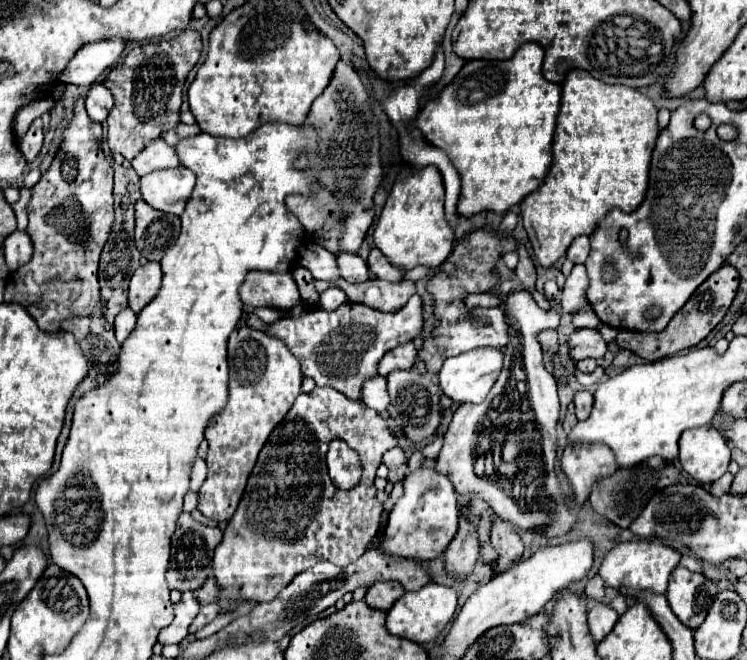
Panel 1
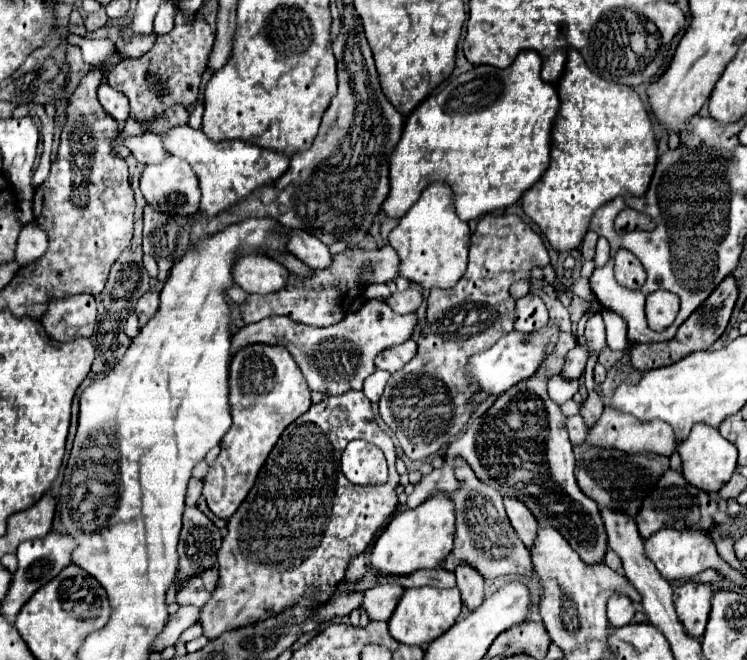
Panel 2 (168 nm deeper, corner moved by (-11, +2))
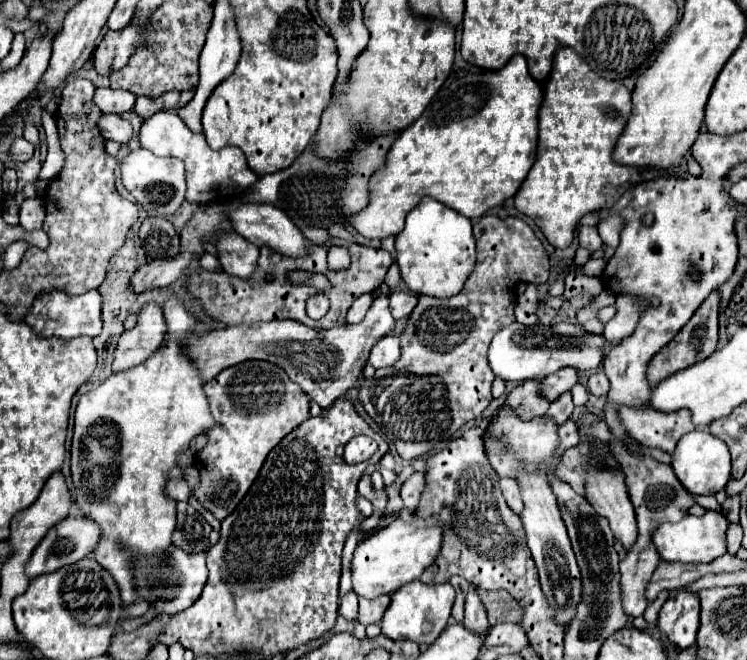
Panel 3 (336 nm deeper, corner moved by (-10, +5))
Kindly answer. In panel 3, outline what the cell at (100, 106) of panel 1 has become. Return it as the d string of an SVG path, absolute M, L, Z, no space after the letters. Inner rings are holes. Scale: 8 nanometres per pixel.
M99 87L95 91L95 105L103 111L103 113L115 113L115 115L127 115L133 109L135 103L135 95L127 93L127 91L115 91L111 87Z

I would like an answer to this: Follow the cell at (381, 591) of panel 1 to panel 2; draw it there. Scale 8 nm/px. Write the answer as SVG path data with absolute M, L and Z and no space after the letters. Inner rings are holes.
M376 584L376 588L368 588L362 592L362 608L366 610L370 620L388 620L398 606L404 588L398 584Z

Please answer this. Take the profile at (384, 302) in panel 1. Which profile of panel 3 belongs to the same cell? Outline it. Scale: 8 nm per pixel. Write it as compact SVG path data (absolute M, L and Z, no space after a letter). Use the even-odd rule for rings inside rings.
M393 291L389 295L389 307L391 307L391 313L395 319L401 319L401 317L407 317L413 307L417 305L417 295L413 293L403 293L403 291Z

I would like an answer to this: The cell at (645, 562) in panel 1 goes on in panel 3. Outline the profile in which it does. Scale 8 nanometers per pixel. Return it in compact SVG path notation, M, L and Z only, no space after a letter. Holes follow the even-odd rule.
M707 511L701 517L685 515L679 523L663 523L653 533L653 543L663 561L669 563L710 563L727 552L726 531L727 519L723 513Z

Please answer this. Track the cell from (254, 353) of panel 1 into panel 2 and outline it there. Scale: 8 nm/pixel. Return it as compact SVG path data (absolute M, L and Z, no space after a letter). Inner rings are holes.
M254 344L240 350L230 362L228 384L232 426L220 442L218 458L208 466L208 474L202 480L202 494L208 502L208 508L222 520L228 520L242 504L244 496L256 482L264 460L268 458L268 452L274 448L284 428L312 406L310 388L300 368L292 360L290 352L280 346Z

